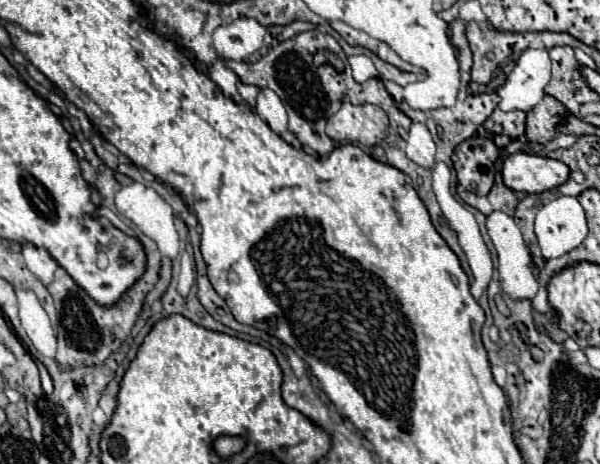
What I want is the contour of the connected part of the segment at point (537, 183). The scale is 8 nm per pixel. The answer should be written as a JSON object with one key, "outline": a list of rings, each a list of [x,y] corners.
{"outline":[[[517,152],[503,162],[503,182],[515,192],[541,194],[569,180],[571,170],[553,158]]]}

